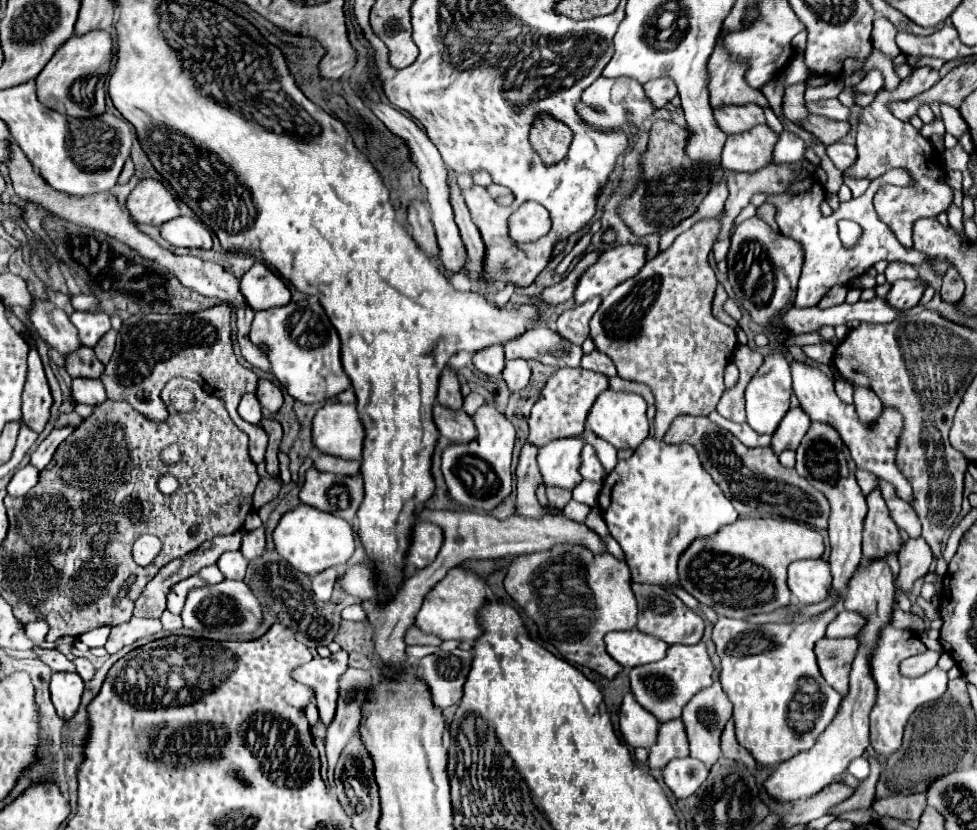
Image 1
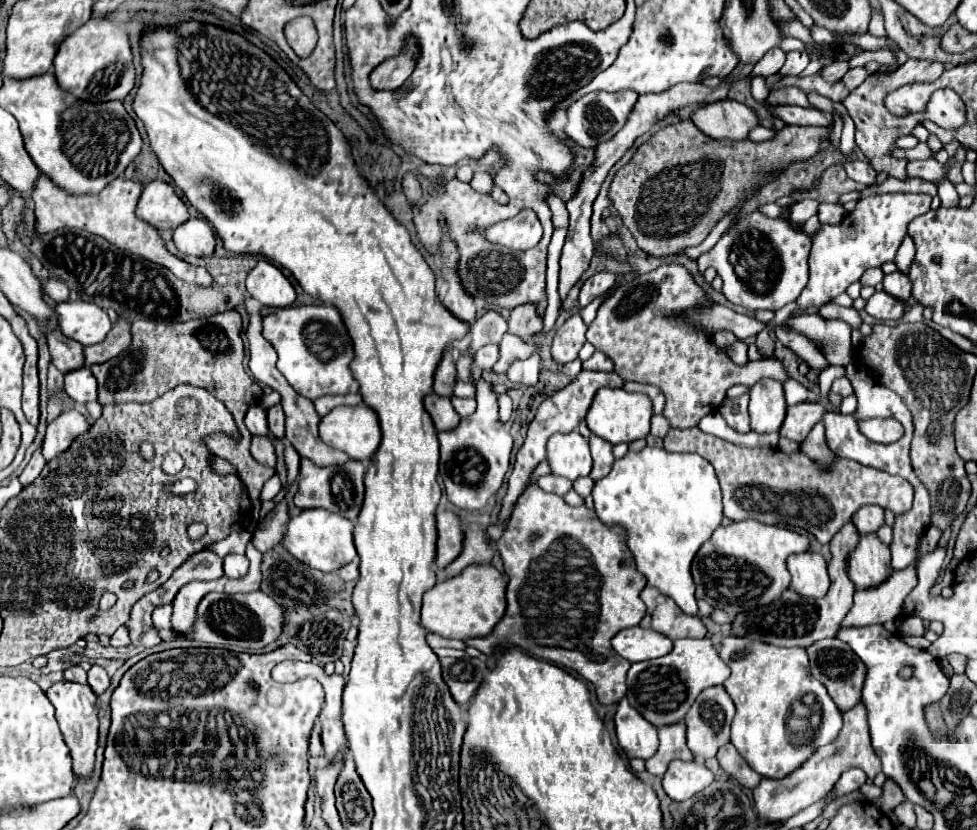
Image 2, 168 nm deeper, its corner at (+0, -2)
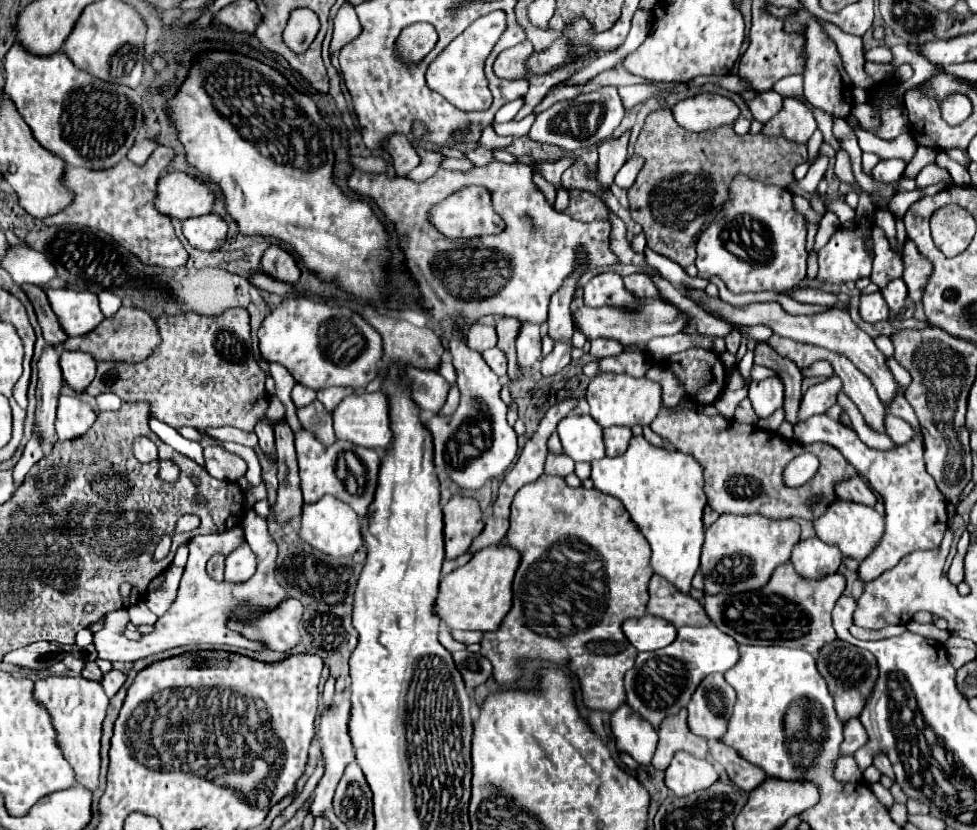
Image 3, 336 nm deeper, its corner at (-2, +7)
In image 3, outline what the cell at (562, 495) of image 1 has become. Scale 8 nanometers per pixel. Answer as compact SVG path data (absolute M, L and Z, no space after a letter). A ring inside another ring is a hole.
M548 455L546 459L546 475L558 475L558 477L566 477L570 473L574 473L574 461L570 461L570 457L556 457L556 455Z

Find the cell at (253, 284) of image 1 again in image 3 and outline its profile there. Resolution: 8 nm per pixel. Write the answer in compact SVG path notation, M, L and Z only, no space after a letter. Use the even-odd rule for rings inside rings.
M270 245L260 261L260 269L270 275L276 281L294 285L300 277L300 267L296 265L294 257L290 253L286 253L284 249L280 249L278 245Z

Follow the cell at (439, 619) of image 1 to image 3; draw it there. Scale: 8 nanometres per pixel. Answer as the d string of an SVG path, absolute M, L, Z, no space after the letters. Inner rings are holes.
M484 547L470 563L454 569L440 581L436 615L452 630L494 631L512 607L512 579L518 567L518 551L510 547Z

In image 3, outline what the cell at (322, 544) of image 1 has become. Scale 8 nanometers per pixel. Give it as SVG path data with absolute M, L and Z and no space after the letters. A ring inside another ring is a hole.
M322 497L320 501L312 505L302 507L302 521L300 521L300 539L306 541L310 547L322 551L330 557L348 557L354 555L362 547L360 537L360 517L354 513L354 509L336 497Z

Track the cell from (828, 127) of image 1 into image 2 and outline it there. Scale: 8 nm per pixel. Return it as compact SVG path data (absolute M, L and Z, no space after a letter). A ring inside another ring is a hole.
M690 120L674 122L670 126L664 126L648 142L638 146L632 160L616 172L610 186L612 210L620 216L622 224L636 238L640 250L648 256L660 258L682 254L688 246L700 244L710 234L710 230L722 220L724 210L732 210L732 206L736 206L736 198L740 198L740 194L748 194L748 198L756 194L756 190L748 190L750 184L752 188L762 188L790 164L812 158L818 152L820 142L828 138L828 134L828 128L818 126L784 126L772 140L766 142L730 142L704 136Z

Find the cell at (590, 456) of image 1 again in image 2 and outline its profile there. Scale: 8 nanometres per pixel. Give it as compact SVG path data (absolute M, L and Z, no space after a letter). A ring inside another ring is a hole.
M590 436L590 450L592 450L592 458L594 458L594 468L590 472L592 480L600 480L608 474L608 470L612 470L612 462L614 462L614 454L612 454L614 444L604 442L604 438L600 436Z

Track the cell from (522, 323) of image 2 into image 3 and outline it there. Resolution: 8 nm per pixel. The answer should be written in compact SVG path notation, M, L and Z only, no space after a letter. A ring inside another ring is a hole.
M502 317L496 323L496 331L498 331L498 347L506 353L508 357L508 377L516 379L520 375L520 367L516 363L516 337L520 331L522 323L520 319L514 317Z

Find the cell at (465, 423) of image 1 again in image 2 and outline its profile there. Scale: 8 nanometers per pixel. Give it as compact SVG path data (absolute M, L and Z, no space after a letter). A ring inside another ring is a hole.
M432 392L432 394L424 396L424 406L426 406L426 412L430 414L438 432L452 430L458 426L460 416L454 412L450 398L444 398L444 396L438 396Z

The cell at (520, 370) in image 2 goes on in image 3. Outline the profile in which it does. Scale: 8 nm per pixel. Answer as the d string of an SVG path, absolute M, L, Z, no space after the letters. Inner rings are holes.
M522 323L518 341L518 365L520 367L532 367L540 355L542 355L542 335L540 335L540 327L536 323Z

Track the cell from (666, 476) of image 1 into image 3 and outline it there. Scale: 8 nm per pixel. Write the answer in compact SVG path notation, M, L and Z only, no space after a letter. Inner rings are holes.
M642 435L632 437L630 445L624 455L620 457L604 457L592 463L592 481L594 487L606 495L618 497L626 511L630 513L632 521L642 529L642 535L648 539L652 547L650 567L654 573L666 577L678 591L690 593L692 577L700 565L700 549L704 543L704 507L706 507L706 493L704 493L704 469L702 465L688 453L682 451L668 451L656 445L650 445Z

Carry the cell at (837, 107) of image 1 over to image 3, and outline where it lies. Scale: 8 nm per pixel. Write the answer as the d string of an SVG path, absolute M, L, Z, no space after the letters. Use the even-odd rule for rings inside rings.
M764 91L758 93L754 99L748 101L748 107L754 115L756 121L770 121L776 113L782 111L782 95L778 95L776 91Z

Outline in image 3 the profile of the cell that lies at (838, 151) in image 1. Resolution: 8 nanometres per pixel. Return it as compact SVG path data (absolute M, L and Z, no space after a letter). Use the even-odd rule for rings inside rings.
M880 159L874 169L872 169L872 177L876 181L884 181L884 183L896 183L898 177L904 173L906 163L898 161L898 159Z

